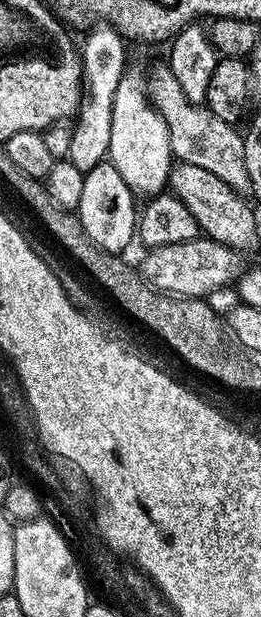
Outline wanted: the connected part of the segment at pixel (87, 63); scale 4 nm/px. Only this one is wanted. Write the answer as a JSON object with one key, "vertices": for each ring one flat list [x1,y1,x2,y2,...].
{"vertices":[[105,23,93,26,87,32,87,39,82,43,83,80,86,88,82,106,79,109,72,129,70,149,67,160,82,173,87,173,93,167,100,165,108,155,113,97,116,87,127,70,126,43,117,31]]}

